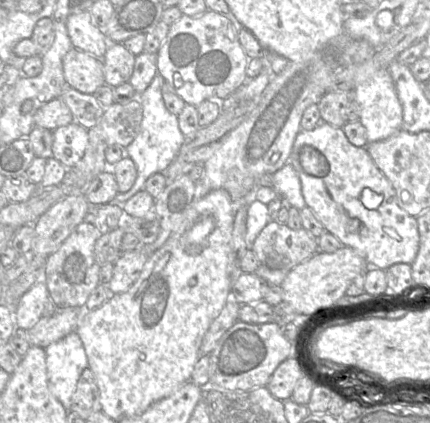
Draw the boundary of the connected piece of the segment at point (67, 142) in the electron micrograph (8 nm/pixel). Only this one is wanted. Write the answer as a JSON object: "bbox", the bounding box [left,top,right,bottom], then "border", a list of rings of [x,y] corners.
{"bbox":[52,122,88,169],"border":[[[74,122],[52,131],[52,157],[66,169],[75,166],[88,145],[88,130]]]}

